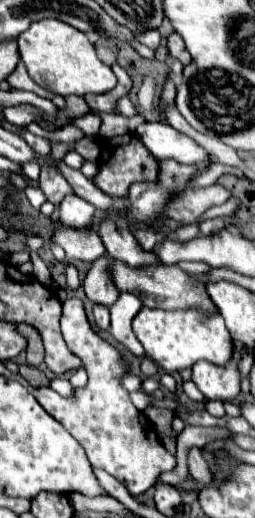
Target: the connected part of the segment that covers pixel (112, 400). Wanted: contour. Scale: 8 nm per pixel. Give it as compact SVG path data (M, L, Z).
M73 297L67 299L62 306L62 336L73 355L77 355L83 361L83 367L89 375L87 387L77 389L75 399L65 399L49 387L31 387L25 379L17 381L23 387L27 387L35 395L39 405L79 441L93 467L105 469L109 475L117 477L127 487L127 491L133 497L137 497L145 493L149 487L153 487L161 473L173 471L177 459L171 453L167 453L157 431L153 431L145 415L139 409L135 409L127 391L121 387L119 377L125 375L127 367L121 361L119 351L91 329L83 303Z

